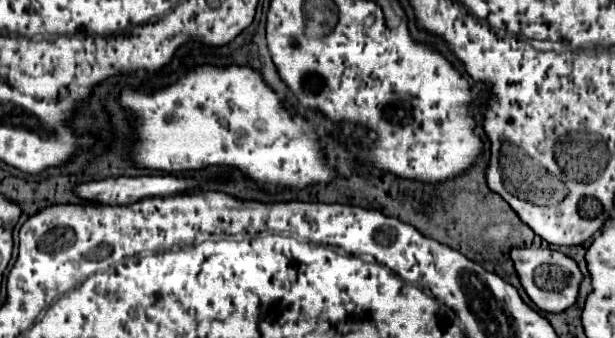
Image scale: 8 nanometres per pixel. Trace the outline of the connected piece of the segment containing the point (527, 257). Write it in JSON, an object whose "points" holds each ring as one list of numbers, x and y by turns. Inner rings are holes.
{"points":[[512,247,510,259,514,263,514,269,518,273,518,279,524,287,526,295,542,311,560,313,576,303,582,273,572,259,564,257,564,253,552,251,552,249,542,249,542,247]]}

